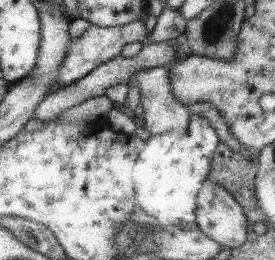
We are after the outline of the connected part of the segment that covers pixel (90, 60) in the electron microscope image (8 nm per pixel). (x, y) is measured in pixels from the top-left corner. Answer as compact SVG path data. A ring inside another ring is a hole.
M137 19L125 25L113 25L113 27L99 27L99 25L89 25L79 38L70 40L66 47L66 53L63 62L59 64L59 72L55 76L55 84L58 87L72 84L74 81L87 75L92 69L99 64L106 63L109 59L120 55L121 48L127 43L140 41L144 43L147 39L144 23Z

